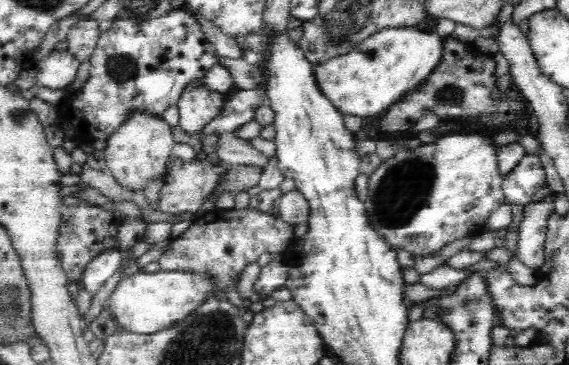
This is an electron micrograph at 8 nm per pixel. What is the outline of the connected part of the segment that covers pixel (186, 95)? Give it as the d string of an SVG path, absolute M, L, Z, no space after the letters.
M205 78L190 80L184 86L177 104L179 130L195 134L223 108L226 95L209 87Z

